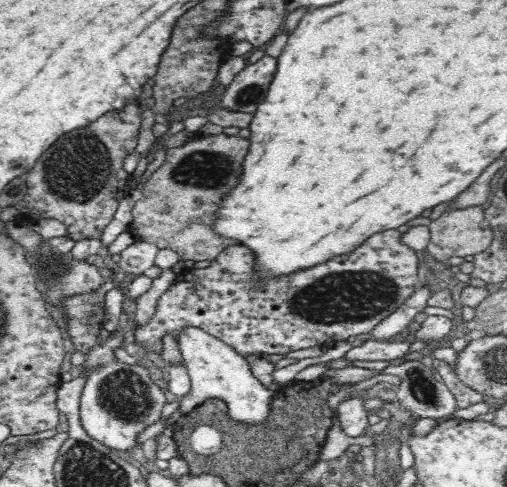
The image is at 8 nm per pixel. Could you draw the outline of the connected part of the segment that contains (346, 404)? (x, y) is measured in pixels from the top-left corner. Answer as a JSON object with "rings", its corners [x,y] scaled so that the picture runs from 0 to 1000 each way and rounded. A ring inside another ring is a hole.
{"rings":[[[694,811],[692,817],[671,825],[665,856],[679,891],[692,899],[714,895],[726,879],[726,852],[732,844],[718,838],[720,823],[712,813]]]}

